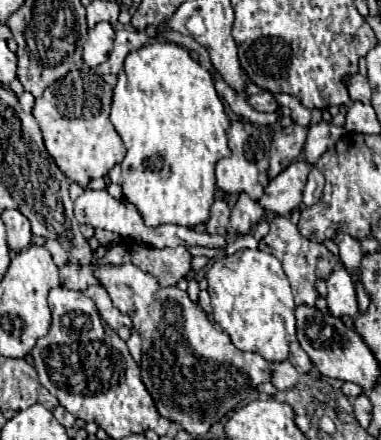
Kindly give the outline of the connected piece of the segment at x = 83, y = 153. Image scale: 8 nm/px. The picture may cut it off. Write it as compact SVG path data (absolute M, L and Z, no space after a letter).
M77 69L45 89L43 97L35 101L33 117L37 119L45 147L55 159L57 167L81 187L87 187L91 179L105 177L115 163L125 157L125 147L115 127L109 121L109 109L113 101L113 89L103 77L89 69Z

